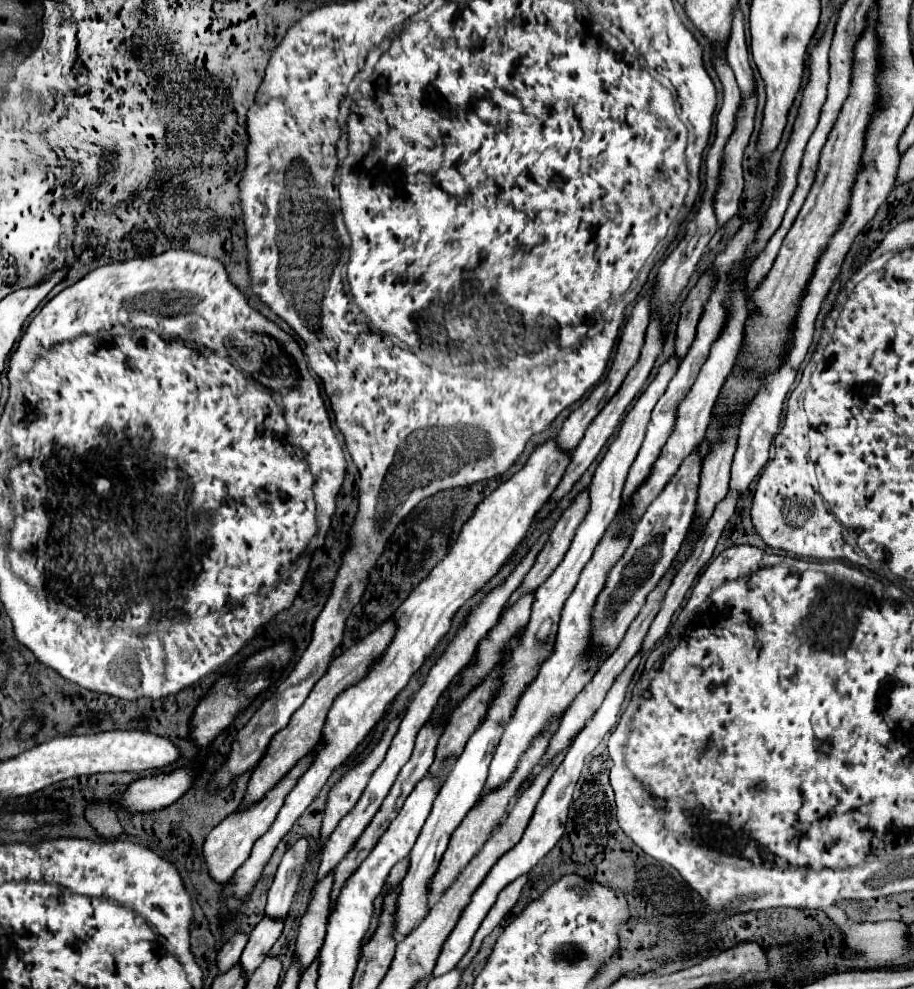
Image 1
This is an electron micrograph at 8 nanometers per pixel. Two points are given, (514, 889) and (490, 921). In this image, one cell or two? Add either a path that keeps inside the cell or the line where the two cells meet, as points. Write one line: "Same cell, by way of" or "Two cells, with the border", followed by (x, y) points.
Same cell, by way of (505, 903)

